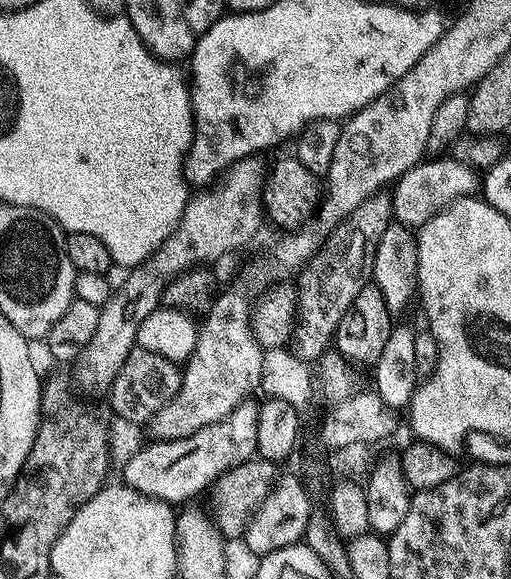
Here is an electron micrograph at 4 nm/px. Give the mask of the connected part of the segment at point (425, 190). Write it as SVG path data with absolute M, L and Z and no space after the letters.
M446 159L423 160L398 178L392 189L394 221L397 224L421 227L428 223L431 217L443 213L450 205L479 192L480 177L470 165L457 159L442 160Z

